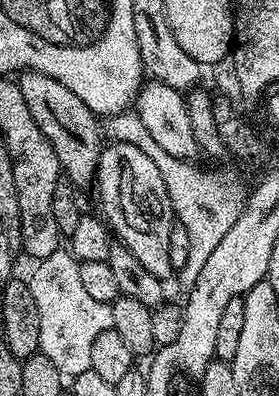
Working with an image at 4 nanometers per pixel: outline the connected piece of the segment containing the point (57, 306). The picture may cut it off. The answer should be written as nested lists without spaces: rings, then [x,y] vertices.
[[[61,247],[57,249],[54,255],[49,257],[39,258],[35,262],[36,270],[33,271],[32,277],[27,278],[28,286],[30,287],[30,295],[34,295],[34,303],[38,307],[38,343],[40,344],[39,352],[46,355],[46,359],[50,359],[50,363],[54,363],[54,367],[58,367],[58,371],[65,378],[71,379],[82,375],[82,371],[90,369],[90,347],[94,344],[94,339],[98,339],[98,335],[102,335],[102,331],[112,328],[114,323],[114,315],[112,314],[112,307],[109,303],[98,303],[98,299],[94,299],[84,288],[82,283],[82,275],[80,274],[81,262],[77,261],[72,256],[67,248]]]

